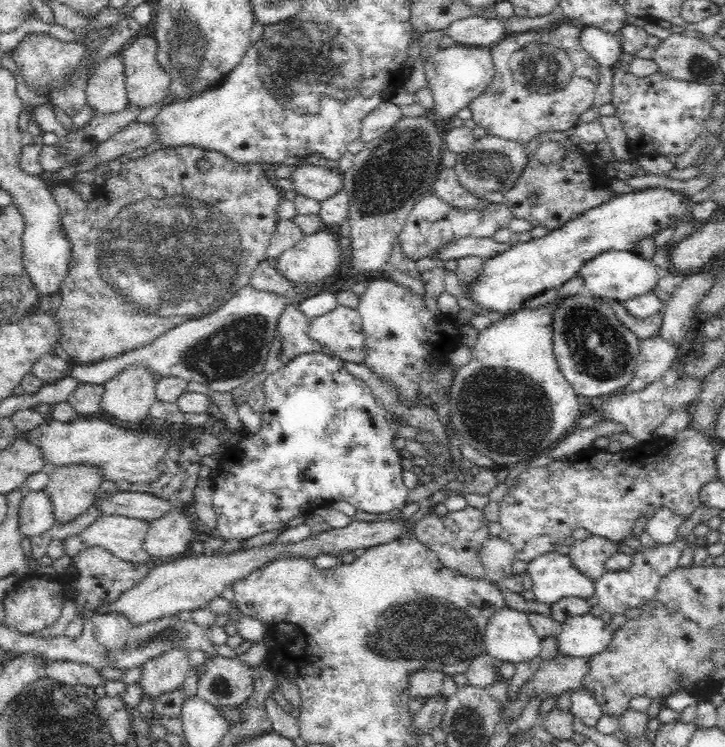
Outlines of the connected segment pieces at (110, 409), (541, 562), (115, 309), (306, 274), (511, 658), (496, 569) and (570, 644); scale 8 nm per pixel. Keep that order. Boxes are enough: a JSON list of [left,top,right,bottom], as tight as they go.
[[100,366,157,423],[528,552,595,604],[50,146,283,365],[273,229,342,285],[484,608,542,663],[480,537,517,583],[556,613,614,659]]

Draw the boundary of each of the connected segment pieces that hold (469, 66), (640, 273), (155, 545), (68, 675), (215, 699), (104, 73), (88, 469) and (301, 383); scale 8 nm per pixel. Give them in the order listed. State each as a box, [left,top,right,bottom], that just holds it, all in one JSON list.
[[423,46,495,127],[576,250,660,303],[143,512,194,561],[43,661,108,686],[197,655,253,707],[85,52,128,116],[43,464,104,523],[211,352,409,541]]

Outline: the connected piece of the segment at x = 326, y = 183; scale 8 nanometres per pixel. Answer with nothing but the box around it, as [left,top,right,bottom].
[291,163,343,203]

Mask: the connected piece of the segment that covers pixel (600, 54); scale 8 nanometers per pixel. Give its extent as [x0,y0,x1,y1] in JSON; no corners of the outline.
[580,26,623,68]

